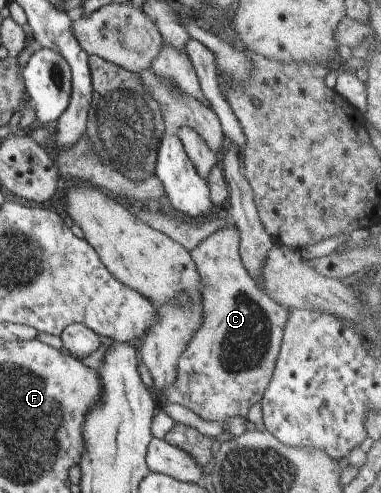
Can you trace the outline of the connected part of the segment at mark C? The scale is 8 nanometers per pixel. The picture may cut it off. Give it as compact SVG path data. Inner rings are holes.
M227 218L227 223L190 250L200 278L202 323L179 355L176 379L158 396L159 401L180 404L203 420L218 423L229 416L245 417L249 408L260 402L278 359L281 335L288 317L287 310L259 290L247 274L238 251L239 243L237 227Z

